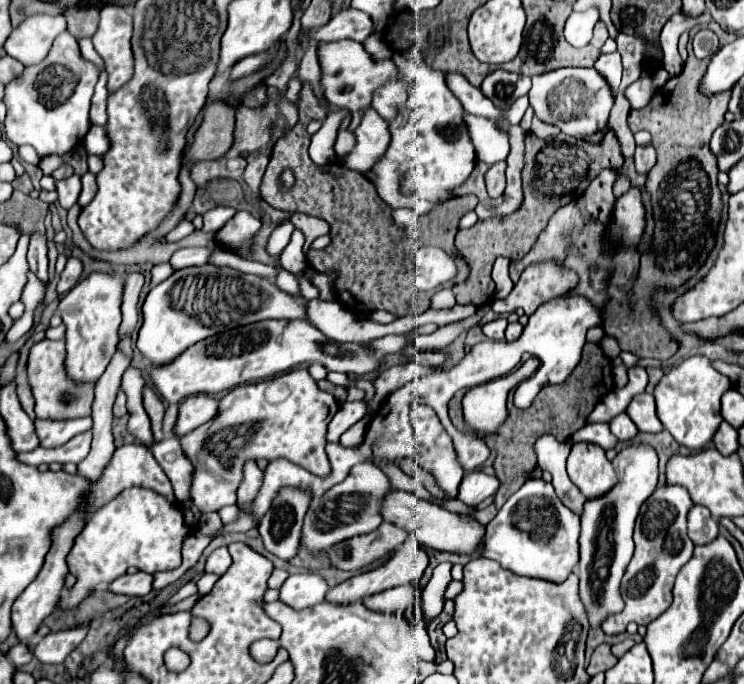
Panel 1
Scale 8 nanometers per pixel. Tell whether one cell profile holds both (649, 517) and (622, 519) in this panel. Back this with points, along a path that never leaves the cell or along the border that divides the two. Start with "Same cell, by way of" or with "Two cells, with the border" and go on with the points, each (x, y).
Two cells, with the border (624, 599), (623, 594), (621, 594), (621, 582), (635, 551), (633, 534), (636, 519), (644, 501), (654, 493), (657, 486)

